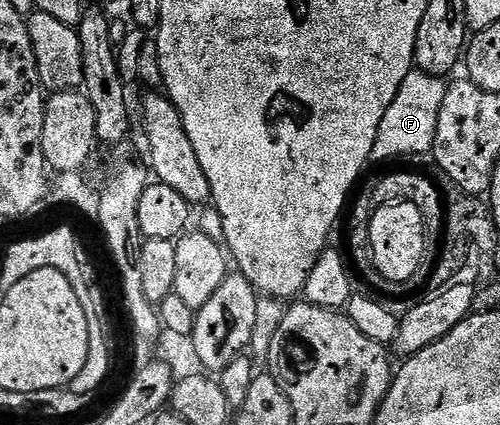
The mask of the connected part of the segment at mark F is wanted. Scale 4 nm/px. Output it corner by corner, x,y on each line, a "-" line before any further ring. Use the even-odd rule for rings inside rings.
411,71
400,83
392,107
380,119
380,131
376,131
376,143
372,147
372,158
377,161
390,161
393,157
410,157
413,153
429,154
436,139
436,119
440,119
440,103
444,103
447,82
431,73

